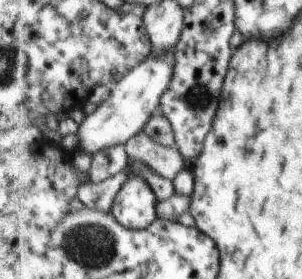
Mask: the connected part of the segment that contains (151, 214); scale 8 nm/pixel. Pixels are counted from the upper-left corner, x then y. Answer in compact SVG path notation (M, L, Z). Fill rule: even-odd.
M133 173L112 212L127 228L149 228L160 219L160 198L145 176Z

